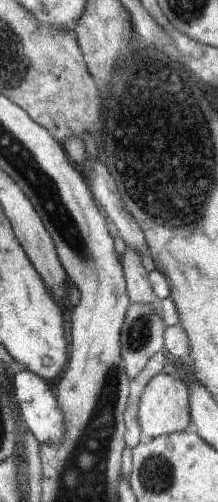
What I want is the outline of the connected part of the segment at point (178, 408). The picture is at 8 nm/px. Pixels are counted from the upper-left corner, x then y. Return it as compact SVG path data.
M160 373L151 378L145 386L139 401L138 422L141 432L149 438L167 436L176 432L191 429L191 417L189 416L189 389L180 378L173 374Z

